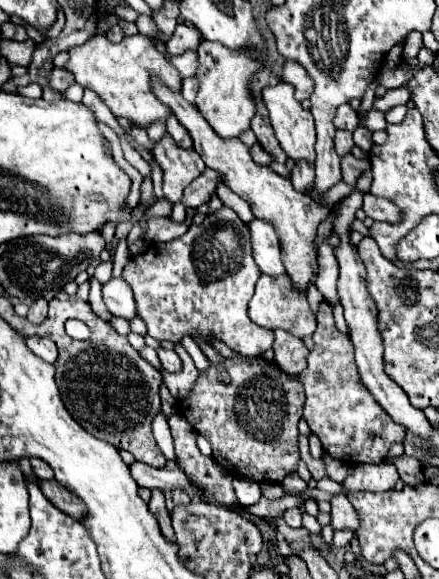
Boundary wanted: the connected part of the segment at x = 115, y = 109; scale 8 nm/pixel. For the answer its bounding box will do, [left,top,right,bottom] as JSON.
[64,34,182,128]

